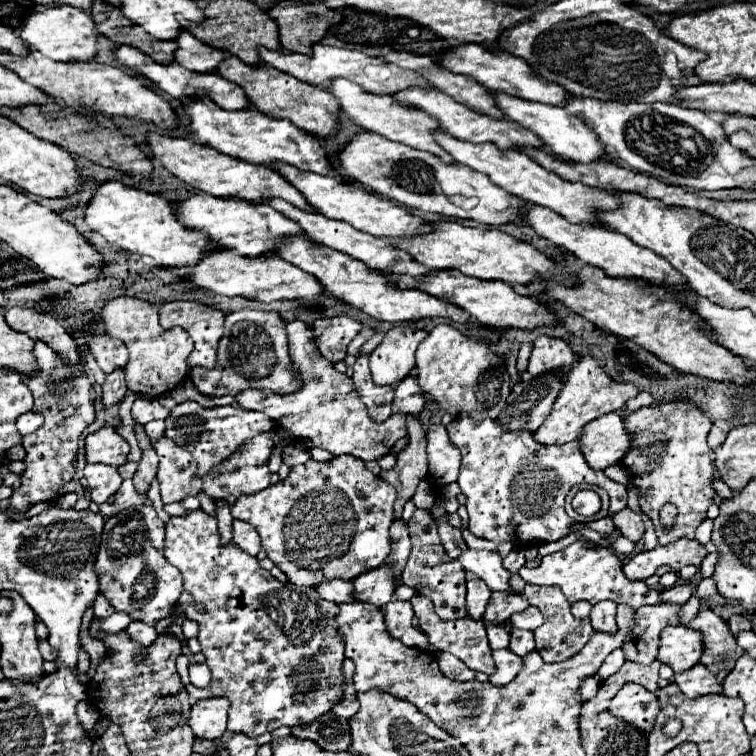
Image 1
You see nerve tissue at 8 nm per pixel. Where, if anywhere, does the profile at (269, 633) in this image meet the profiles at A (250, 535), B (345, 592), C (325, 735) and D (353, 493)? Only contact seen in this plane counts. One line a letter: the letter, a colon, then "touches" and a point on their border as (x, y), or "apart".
A: touches (242, 549)
B: touches (324, 597)
C: touches (312, 721)
D: touches (298, 586)

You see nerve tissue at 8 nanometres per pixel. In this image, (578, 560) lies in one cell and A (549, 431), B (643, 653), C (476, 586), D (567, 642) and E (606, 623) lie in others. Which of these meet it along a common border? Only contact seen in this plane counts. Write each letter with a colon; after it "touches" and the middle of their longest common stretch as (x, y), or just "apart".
A: apart
B: touches (647, 605)
C: apart
D: touches (554, 586)
E: touches (605, 600)

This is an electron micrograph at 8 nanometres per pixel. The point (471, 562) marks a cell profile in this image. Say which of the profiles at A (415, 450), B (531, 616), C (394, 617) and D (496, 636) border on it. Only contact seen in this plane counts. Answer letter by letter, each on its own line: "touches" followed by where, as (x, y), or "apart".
A: apart
B: apart
C: apart
D: apart

